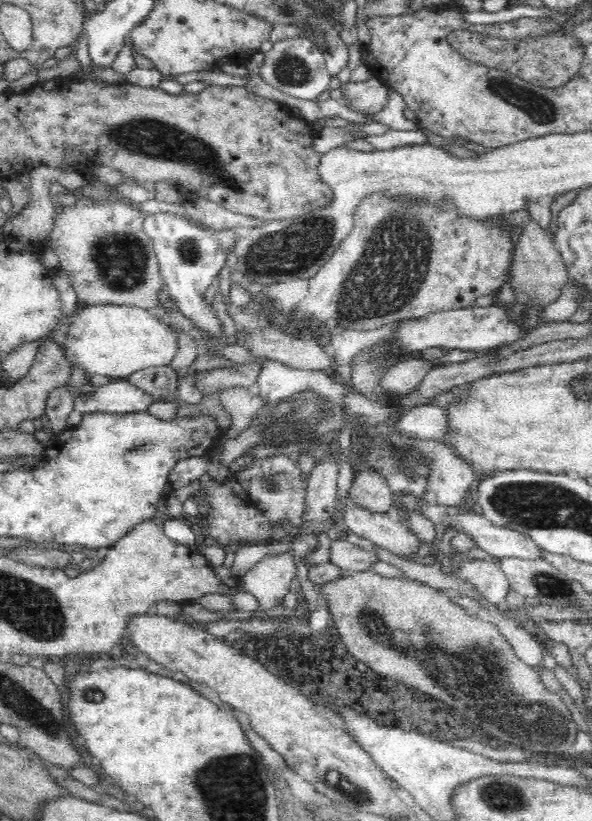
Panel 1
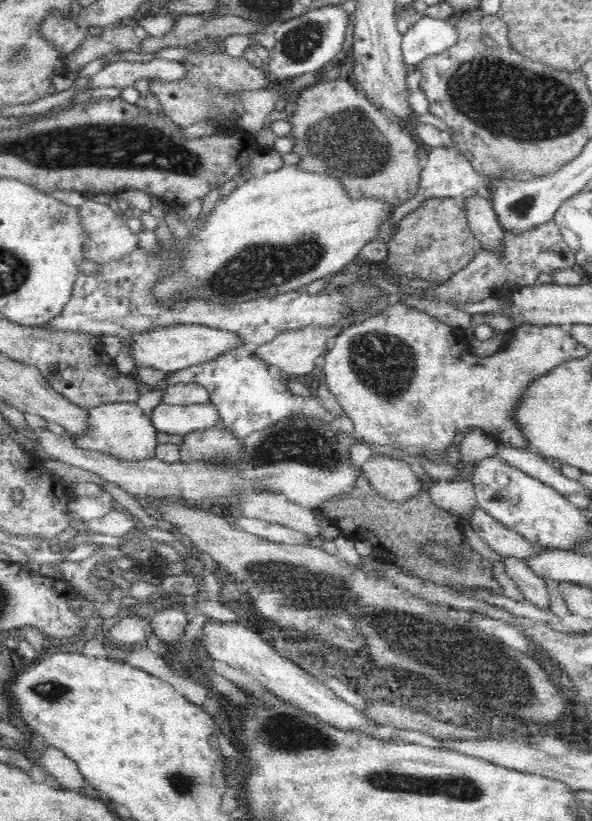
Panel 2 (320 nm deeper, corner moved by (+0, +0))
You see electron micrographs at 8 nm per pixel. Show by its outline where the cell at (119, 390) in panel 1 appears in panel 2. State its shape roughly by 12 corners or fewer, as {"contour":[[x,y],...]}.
{"contour":[[160,403],[158,432],[184,436],[220,426],[216,405]]}

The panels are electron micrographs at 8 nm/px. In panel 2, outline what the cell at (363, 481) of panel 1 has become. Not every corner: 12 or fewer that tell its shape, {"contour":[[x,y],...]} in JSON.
{"contour":[[371,456],[360,472],[380,496],[409,501],[428,485],[409,463]]}

